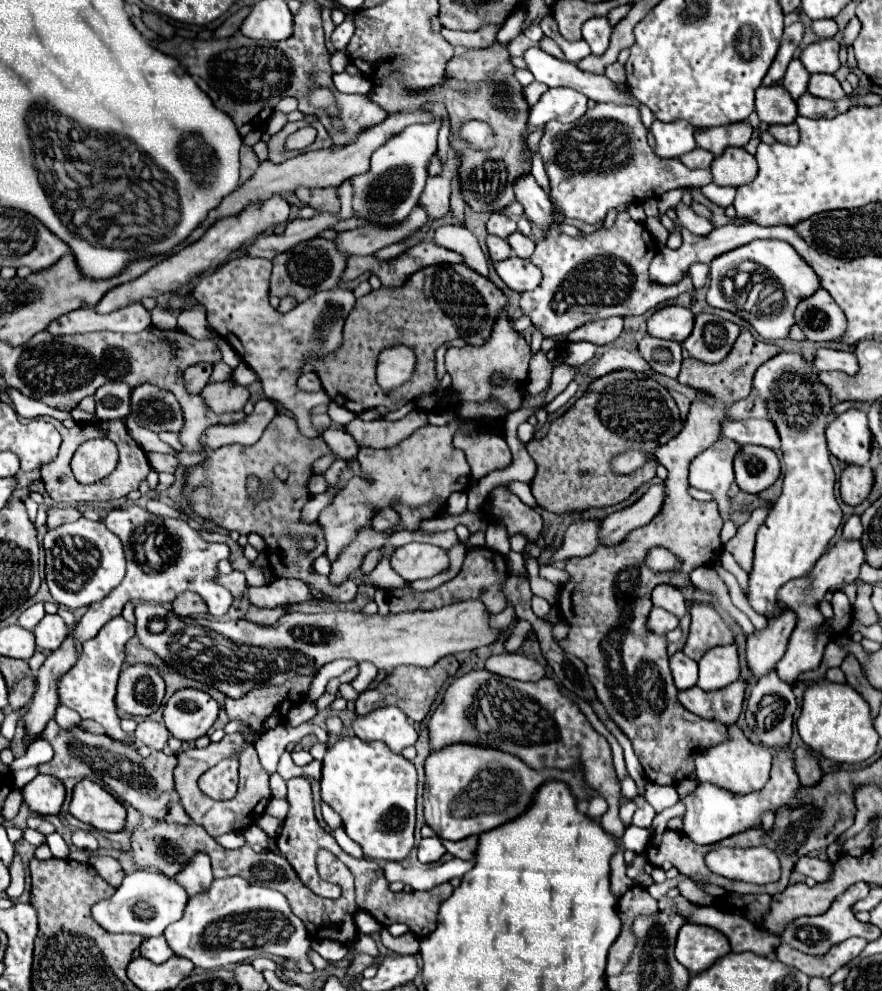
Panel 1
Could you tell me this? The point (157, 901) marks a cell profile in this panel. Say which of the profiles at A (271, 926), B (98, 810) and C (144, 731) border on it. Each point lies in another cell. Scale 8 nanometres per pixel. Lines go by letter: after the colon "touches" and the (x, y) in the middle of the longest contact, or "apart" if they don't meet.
A: touches (178, 919)
B: apart
C: apart

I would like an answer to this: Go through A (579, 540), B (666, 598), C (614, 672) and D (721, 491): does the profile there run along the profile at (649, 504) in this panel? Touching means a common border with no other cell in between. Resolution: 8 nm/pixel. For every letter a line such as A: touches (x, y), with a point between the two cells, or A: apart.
A: touches (598, 533)
B: apart
C: touches (642, 525)
D: apart

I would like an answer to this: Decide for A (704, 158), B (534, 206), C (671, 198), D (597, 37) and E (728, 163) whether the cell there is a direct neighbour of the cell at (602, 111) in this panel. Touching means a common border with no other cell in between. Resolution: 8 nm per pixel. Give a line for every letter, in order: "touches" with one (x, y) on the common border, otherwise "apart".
A: touches (692, 167)
B: touches (552, 202)
C: touches (669, 190)
D: apart
E: touches (712, 175)

